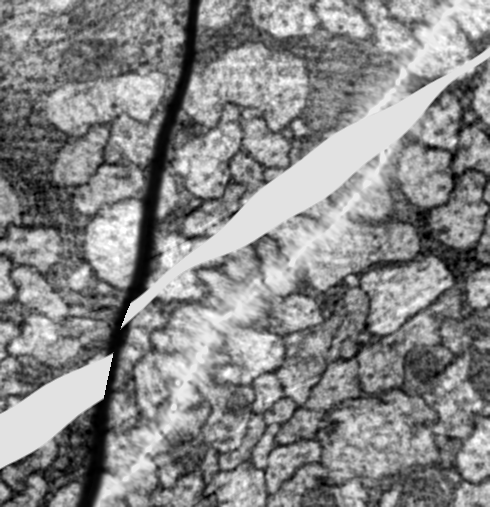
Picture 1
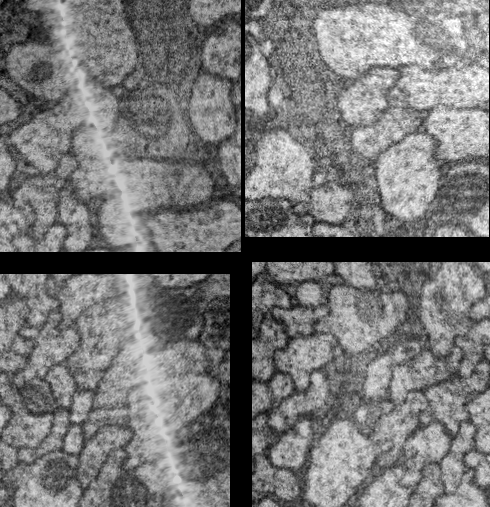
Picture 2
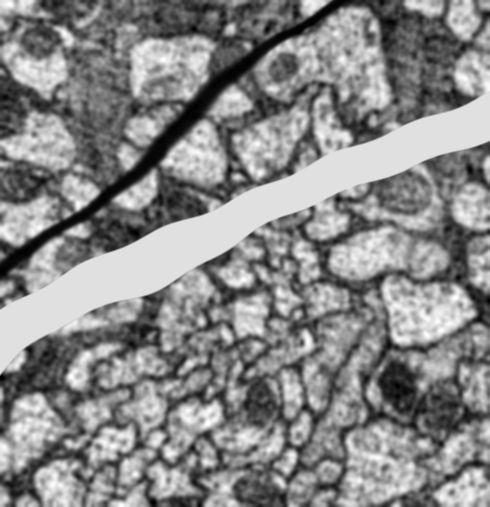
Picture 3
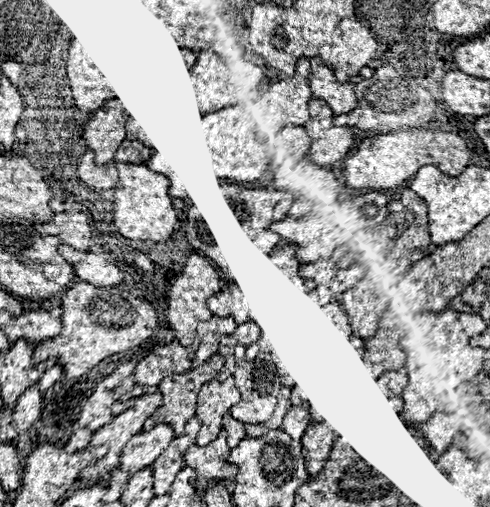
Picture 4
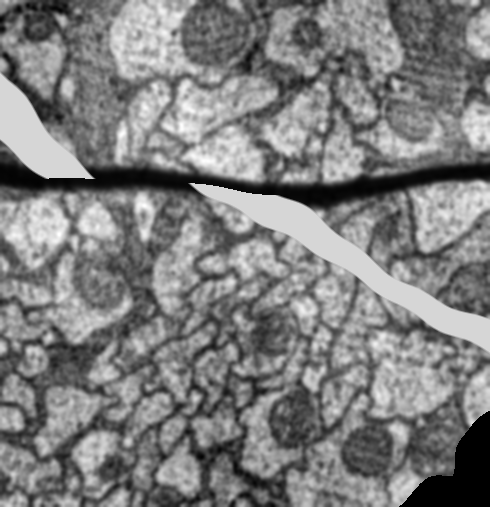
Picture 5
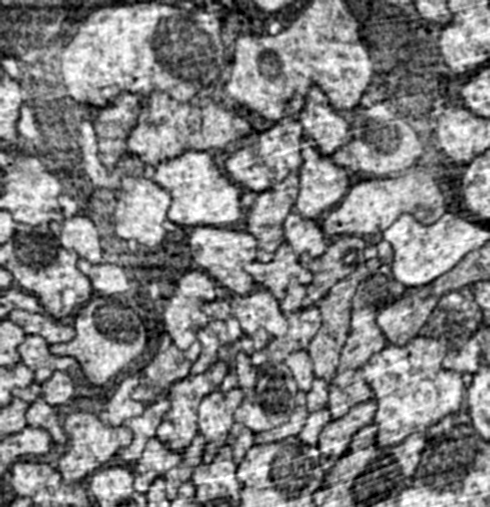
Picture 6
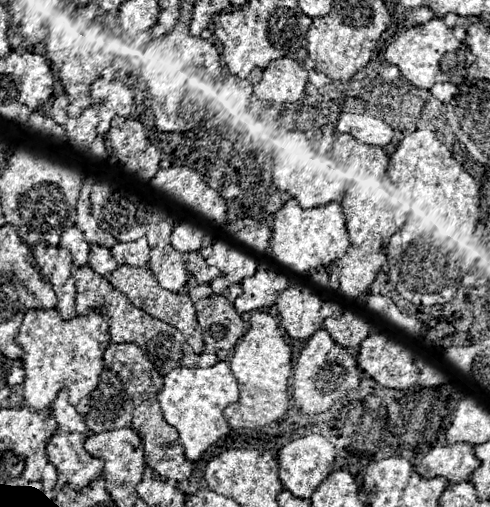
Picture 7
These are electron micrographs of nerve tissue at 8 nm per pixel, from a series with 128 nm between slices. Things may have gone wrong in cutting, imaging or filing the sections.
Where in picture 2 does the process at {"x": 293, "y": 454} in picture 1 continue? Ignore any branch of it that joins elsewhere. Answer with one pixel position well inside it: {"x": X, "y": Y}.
{"x": 91, "y": 459}

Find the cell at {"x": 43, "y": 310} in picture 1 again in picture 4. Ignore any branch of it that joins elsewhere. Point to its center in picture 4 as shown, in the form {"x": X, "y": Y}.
{"x": 92, "y": 268}

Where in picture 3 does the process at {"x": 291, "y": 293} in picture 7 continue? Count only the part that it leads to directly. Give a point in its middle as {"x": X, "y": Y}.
{"x": 330, "y": 223}

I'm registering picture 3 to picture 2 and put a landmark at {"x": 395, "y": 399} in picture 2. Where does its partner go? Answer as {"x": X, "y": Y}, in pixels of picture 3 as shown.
{"x": 95, "y": 389}

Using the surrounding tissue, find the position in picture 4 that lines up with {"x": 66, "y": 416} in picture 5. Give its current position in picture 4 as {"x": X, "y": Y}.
{"x": 46, "y": 480}

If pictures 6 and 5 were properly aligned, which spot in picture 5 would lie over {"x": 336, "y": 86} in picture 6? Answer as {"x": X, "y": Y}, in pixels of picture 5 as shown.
{"x": 367, "y": 56}

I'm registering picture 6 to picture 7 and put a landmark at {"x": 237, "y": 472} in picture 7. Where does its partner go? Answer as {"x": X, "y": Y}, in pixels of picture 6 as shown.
{"x": 488, "y": 191}

